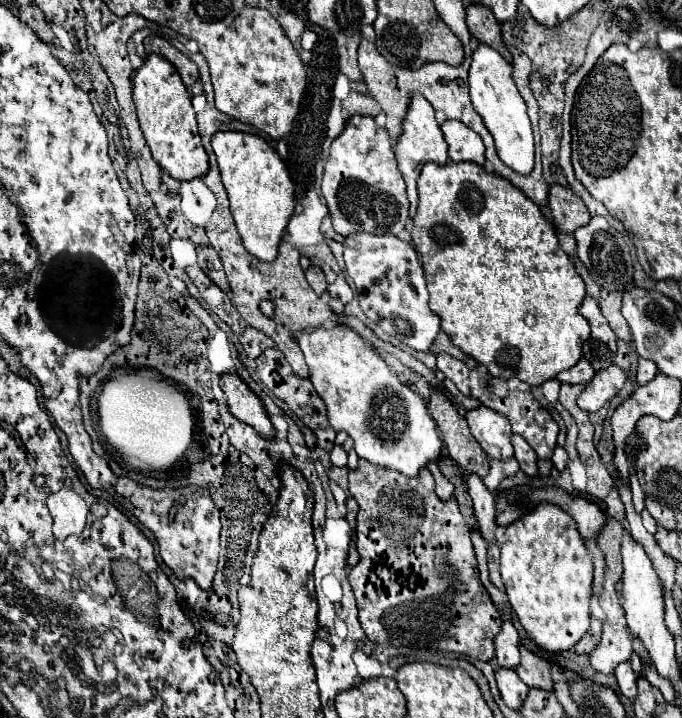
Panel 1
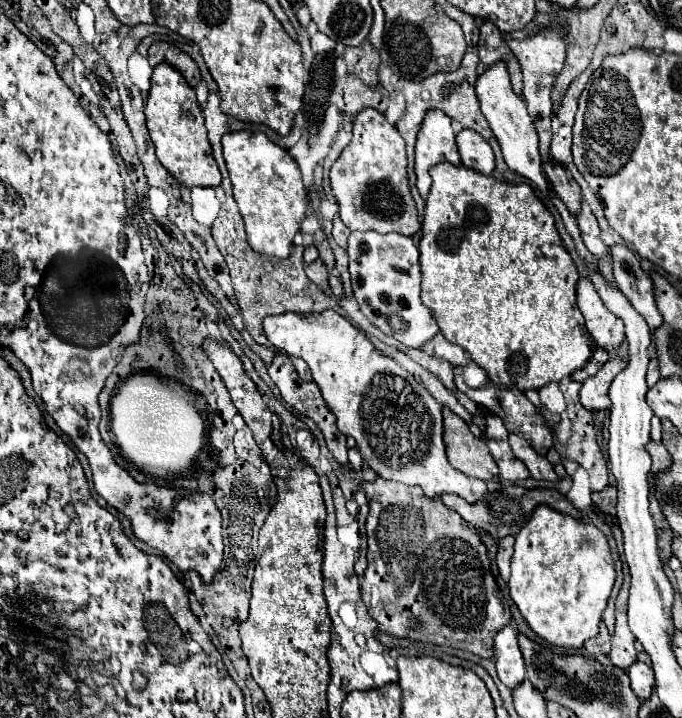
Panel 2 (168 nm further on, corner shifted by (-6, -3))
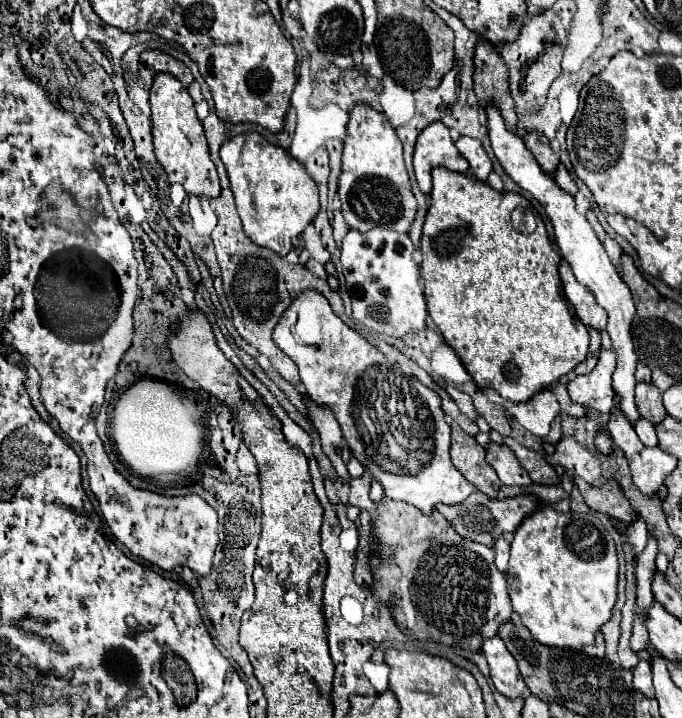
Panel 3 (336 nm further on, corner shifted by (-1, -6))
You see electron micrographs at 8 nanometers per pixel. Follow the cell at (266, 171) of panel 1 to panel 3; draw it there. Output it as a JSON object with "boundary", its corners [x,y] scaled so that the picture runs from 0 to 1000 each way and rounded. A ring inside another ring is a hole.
{"boundary":[[[380,184],[350,187],[324,203],[324,223],[333,234],[348,295],[359,326],[380,343],[418,357],[430,334],[468,295],[465,256],[421,209],[394,201]]]}

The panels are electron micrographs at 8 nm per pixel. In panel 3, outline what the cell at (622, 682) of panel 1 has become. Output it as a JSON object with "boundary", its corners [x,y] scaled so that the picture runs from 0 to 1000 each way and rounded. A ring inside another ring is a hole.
{"boundary":[[[937,919],[937,925],[928,930],[928,953],[949,972],[960,969],[957,950],[955,950],[955,928],[952,928],[949,919]]]}

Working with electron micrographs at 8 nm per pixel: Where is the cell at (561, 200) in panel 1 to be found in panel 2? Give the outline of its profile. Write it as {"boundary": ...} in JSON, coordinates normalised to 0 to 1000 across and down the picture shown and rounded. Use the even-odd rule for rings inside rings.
{"boundary":[[[804,221],[798,227],[798,241],[809,258],[809,266],[833,286],[833,291],[839,291],[839,299],[848,299],[853,269],[836,238],[824,227]]]}

